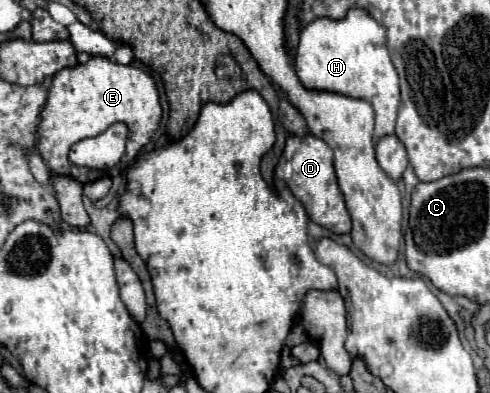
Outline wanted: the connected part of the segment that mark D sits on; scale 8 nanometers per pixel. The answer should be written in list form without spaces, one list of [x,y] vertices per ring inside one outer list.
[[[312,134],[308,136],[288,136],[284,152],[276,164],[276,176],[286,180],[290,192],[304,204],[312,222],[336,232],[348,234],[350,232],[350,214],[344,206],[344,196],[338,188],[334,166],[332,166],[332,150],[330,146]]]

